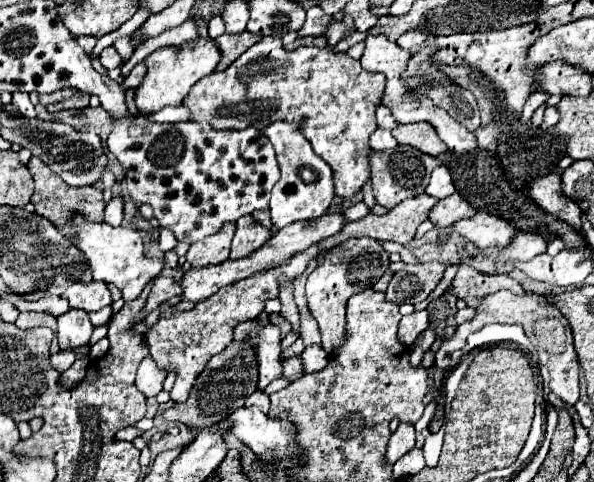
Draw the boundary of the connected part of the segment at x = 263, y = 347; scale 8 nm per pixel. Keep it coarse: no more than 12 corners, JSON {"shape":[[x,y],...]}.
{"shape":[[245,320],[233,342],[253,344],[259,388],[281,378],[281,334],[271,322]]}

